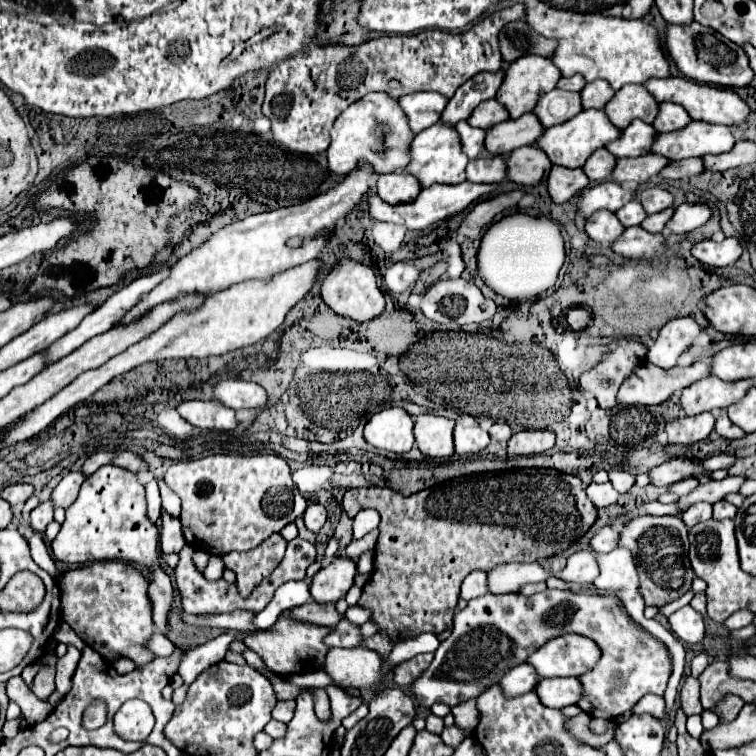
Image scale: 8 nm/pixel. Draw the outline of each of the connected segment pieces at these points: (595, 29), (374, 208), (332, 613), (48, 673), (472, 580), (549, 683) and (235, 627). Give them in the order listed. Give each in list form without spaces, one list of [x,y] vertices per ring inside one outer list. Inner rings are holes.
[[[574,13],[574,35],[560,39],[552,61],[562,71],[562,77],[582,73],[586,81],[604,79],[616,91],[628,83],[646,83],[654,77],[670,77],[670,59],[662,49],[660,35],[654,25],[642,19],[630,21],[620,17],[602,17],[596,13]]]
[[[458,183],[458,185],[430,185],[430,189],[422,189],[422,193],[418,195],[416,201],[412,203],[402,203],[402,205],[386,205],[386,201],[382,201],[378,195],[370,197],[370,215],[378,221],[388,221],[388,223],[396,223],[396,225],[404,225],[406,229],[424,229],[436,221],[444,221],[446,217],[452,217],[460,211],[464,211],[470,203],[478,201],[482,195],[494,193],[498,189],[498,185],[478,185],[478,183]]]
[[[312,601],[292,609],[292,617],[298,621],[310,621],[314,625],[334,627],[340,619],[344,619],[344,613],[338,613],[334,605],[318,605],[316,601]]]
[[[50,659],[50,665],[46,669],[42,669],[36,677],[34,677],[34,683],[30,685],[30,691],[40,697],[42,701],[48,699],[48,695],[54,691],[54,663]]]
[[[472,571],[464,581],[462,581],[462,593],[460,597],[464,601],[470,601],[482,593],[488,593],[486,587],[486,573],[484,571]]]
[[[556,677],[556,679],[540,679],[534,687],[542,705],[552,709],[562,709],[568,705],[576,705],[582,697],[582,685],[576,677]]]
[[[236,609],[232,613],[222,613],[216,617],[194,617],[188,613],[182,613],[182,619],[190,625],[200,625],[200,627],[222,627],[222,629],[232,629],[232,631],[254,631],[254,611],[242,611]]]

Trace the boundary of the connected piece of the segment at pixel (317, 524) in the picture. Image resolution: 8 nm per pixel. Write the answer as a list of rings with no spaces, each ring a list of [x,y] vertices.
[[[310,503],[308,509],[306,509],[306,513],[304,513],[302,517],[304,517],[306,527],[308,527],[310,531],[318,533],[320,527],[326,523],[326,509],[324,509],[320,503]]]

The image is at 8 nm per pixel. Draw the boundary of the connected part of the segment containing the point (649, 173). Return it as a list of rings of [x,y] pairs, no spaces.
[[[648,153],[642,157],[634,157],[634,159],[618,159],[612,171],[612,179],[618,183],[644,185],[648,179],[658,175],[668,163],[670,161],[666,157],[656,155],[656,153]]]

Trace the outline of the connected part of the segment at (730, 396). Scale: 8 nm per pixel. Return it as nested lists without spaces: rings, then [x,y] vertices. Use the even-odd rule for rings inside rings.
[[[710,375],[710,377],[704,377],[702,381],[696,381],[690,387],[686,387],[682,391],[680,405],[686,411],[686,415],[726,409],[728,405],[740,401],[752,385],[754,385],[752,379],[728,383],[728,381],[722,381],[714,375]]]

